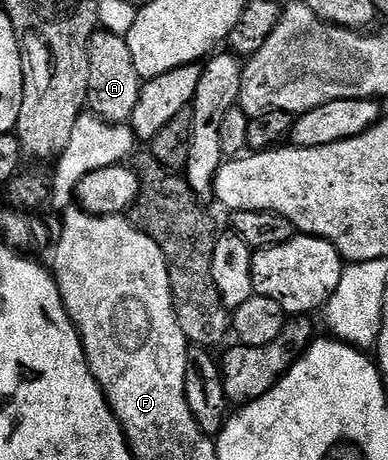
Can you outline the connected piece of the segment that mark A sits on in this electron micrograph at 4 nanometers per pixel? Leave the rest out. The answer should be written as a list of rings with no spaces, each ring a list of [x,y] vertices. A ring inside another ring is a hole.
[[[105,30],[92,34],[87,48],[87,109],[110,125],[123,125],[132,117],[141,85],[142,79],[134,68],[127,39]]]

